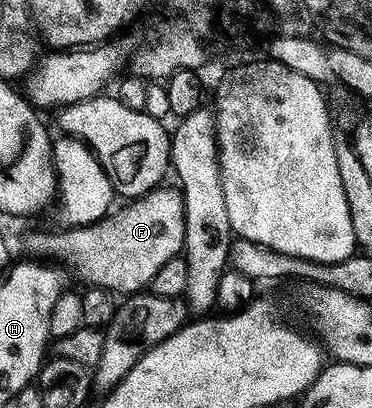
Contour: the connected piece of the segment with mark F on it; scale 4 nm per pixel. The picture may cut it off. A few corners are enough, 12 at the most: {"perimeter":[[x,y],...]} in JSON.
{"perimeter":[[159,185],[101,222],[32,232],[31,256],[106,291],[149,288],[185,245]]}

